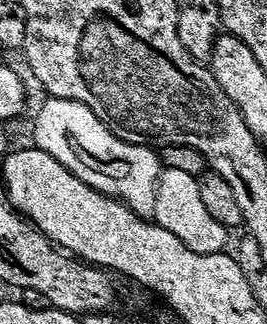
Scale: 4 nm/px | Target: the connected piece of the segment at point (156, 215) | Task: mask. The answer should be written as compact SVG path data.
M179 169L162 170L153 197L152 218L157 226L167 229L167 233L175 233L175 237L179 237L187 249L200 255L220 256L228 248L225 246L229 243L231 231L230 228L219 225L219 221L215 221L215 217L211 217L211 212L203 206L197 180Z

